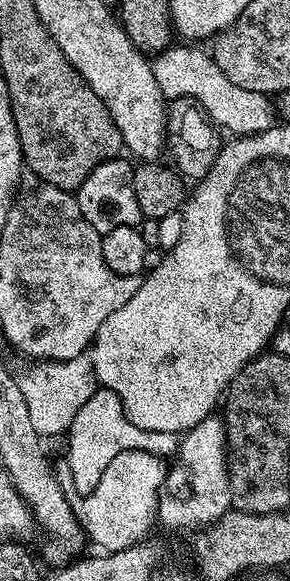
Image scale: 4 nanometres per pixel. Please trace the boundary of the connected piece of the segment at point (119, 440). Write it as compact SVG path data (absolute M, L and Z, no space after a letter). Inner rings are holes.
M99 390L80 406L76 418L72 422L68 433L70 449L64 453L64 459L70 464L75 478L75 488L80 496L86 497L96 488L104 468L108 462L121 451L148 451L161 458L177 453L180 443L179 433L176 432L149 432L140 430L122 412L121 403L112 398L111 393Z

